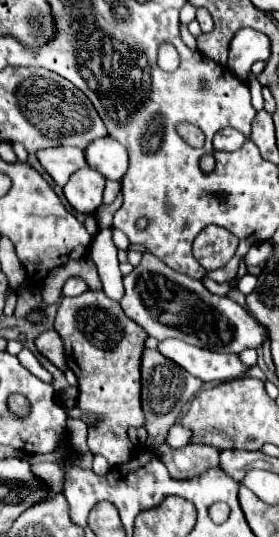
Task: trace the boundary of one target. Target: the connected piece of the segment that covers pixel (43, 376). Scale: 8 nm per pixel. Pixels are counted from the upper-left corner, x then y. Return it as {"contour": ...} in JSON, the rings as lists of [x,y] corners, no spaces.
{"contour":[[[23,348],[21,352],[19,352],[19,356],[17,356],[19,360],[21,360],[21,364],[25,364],[27,366],[27,370],[31,372],[31,374],[35,374],[39,380],[43,380],[43,382],[47,382],[47,384],[51,384],[53,382],[53,376],[39,364],[39,360],[27,350],[27,348]]]}

